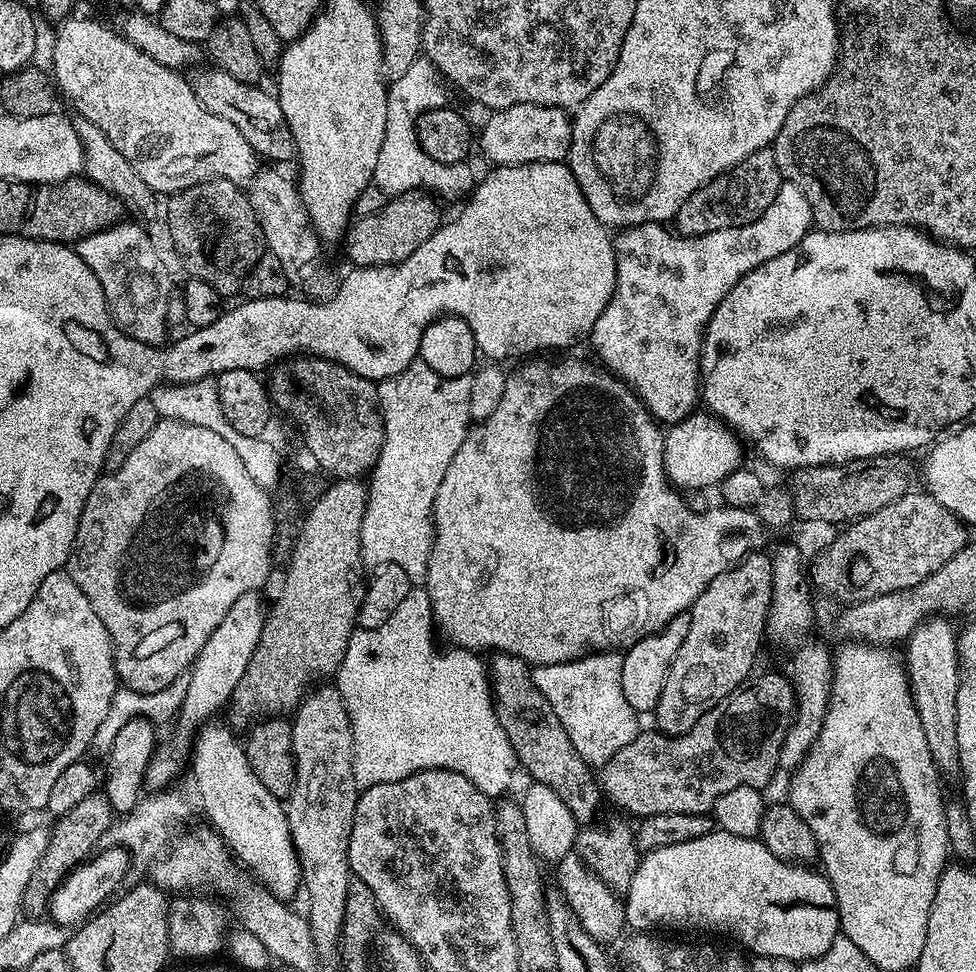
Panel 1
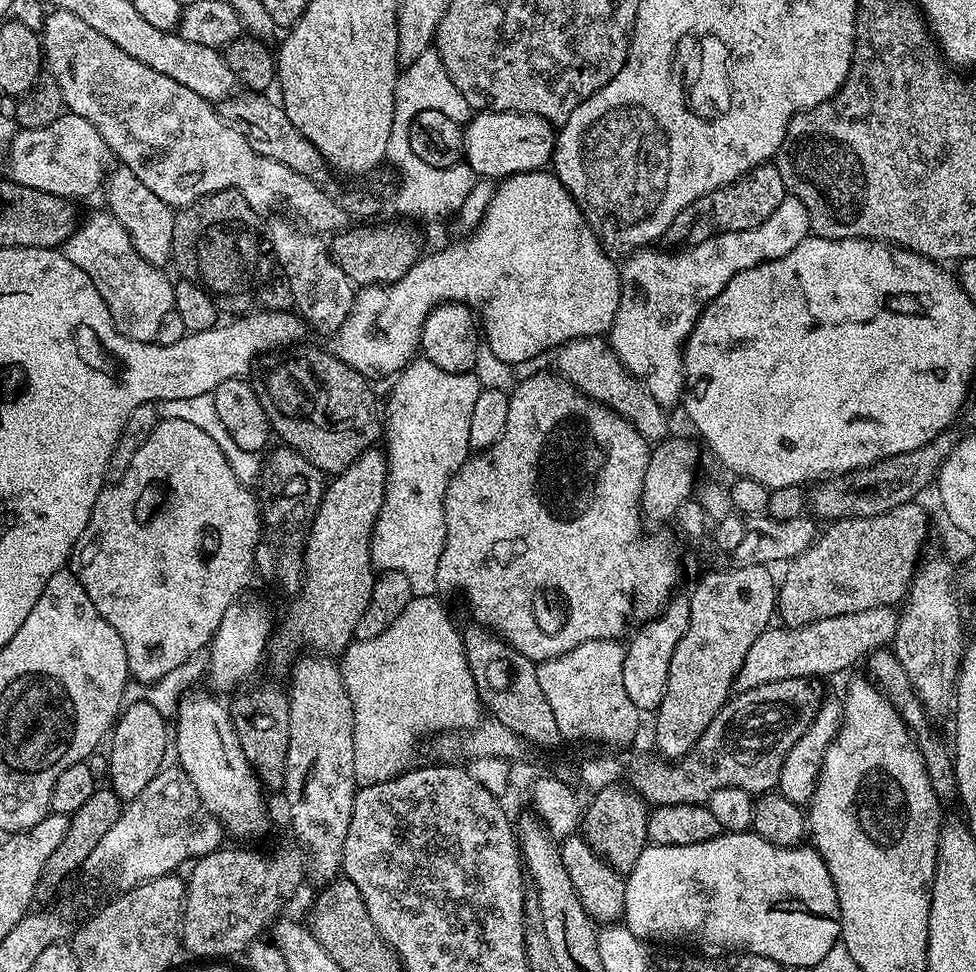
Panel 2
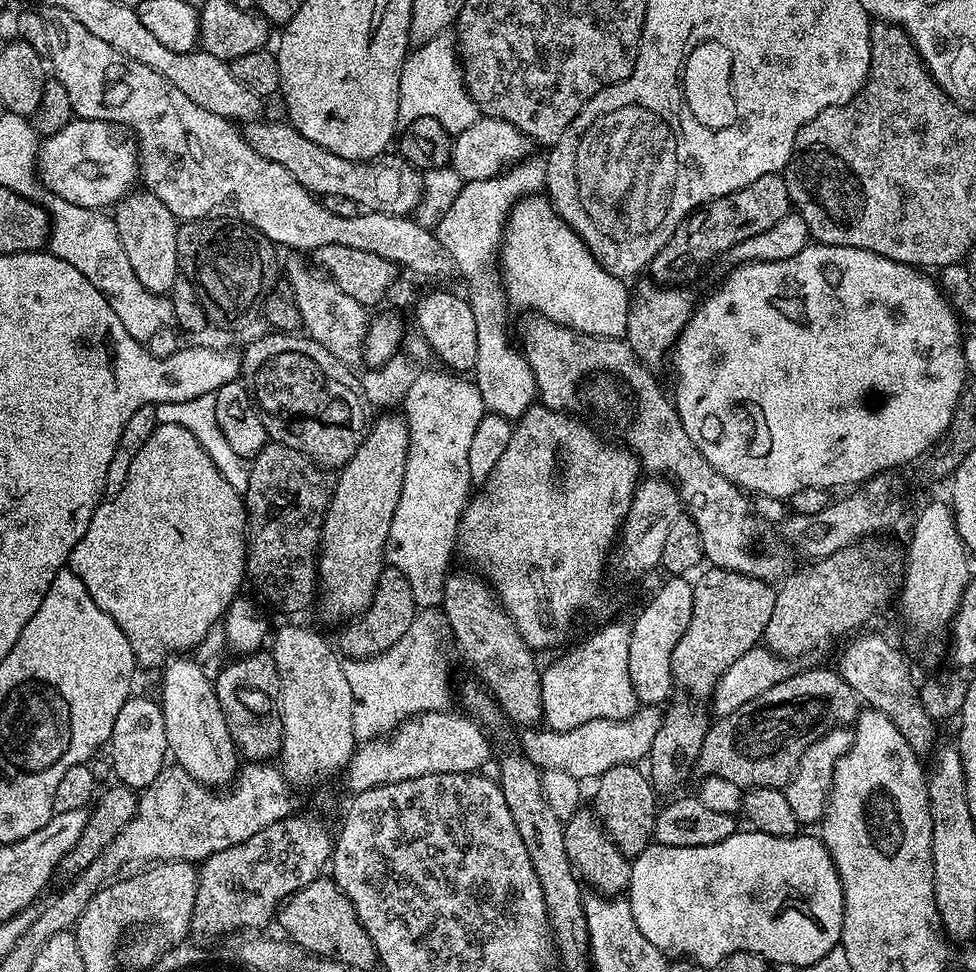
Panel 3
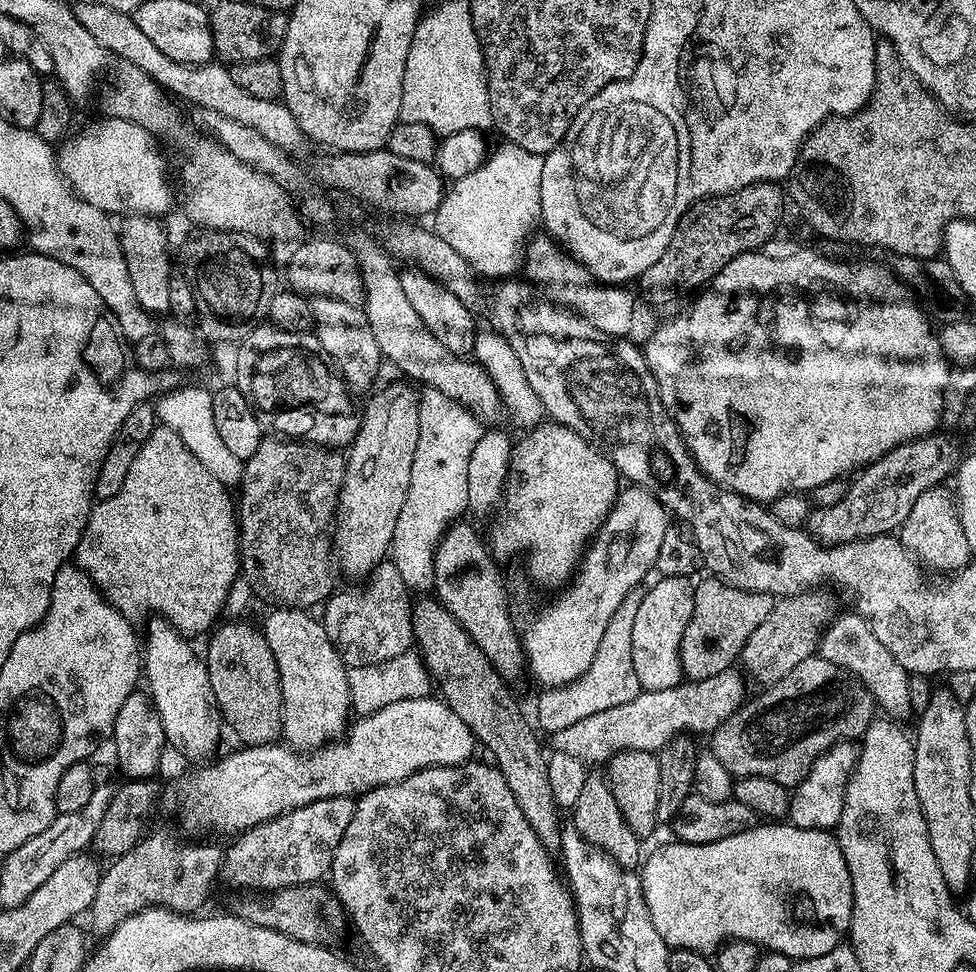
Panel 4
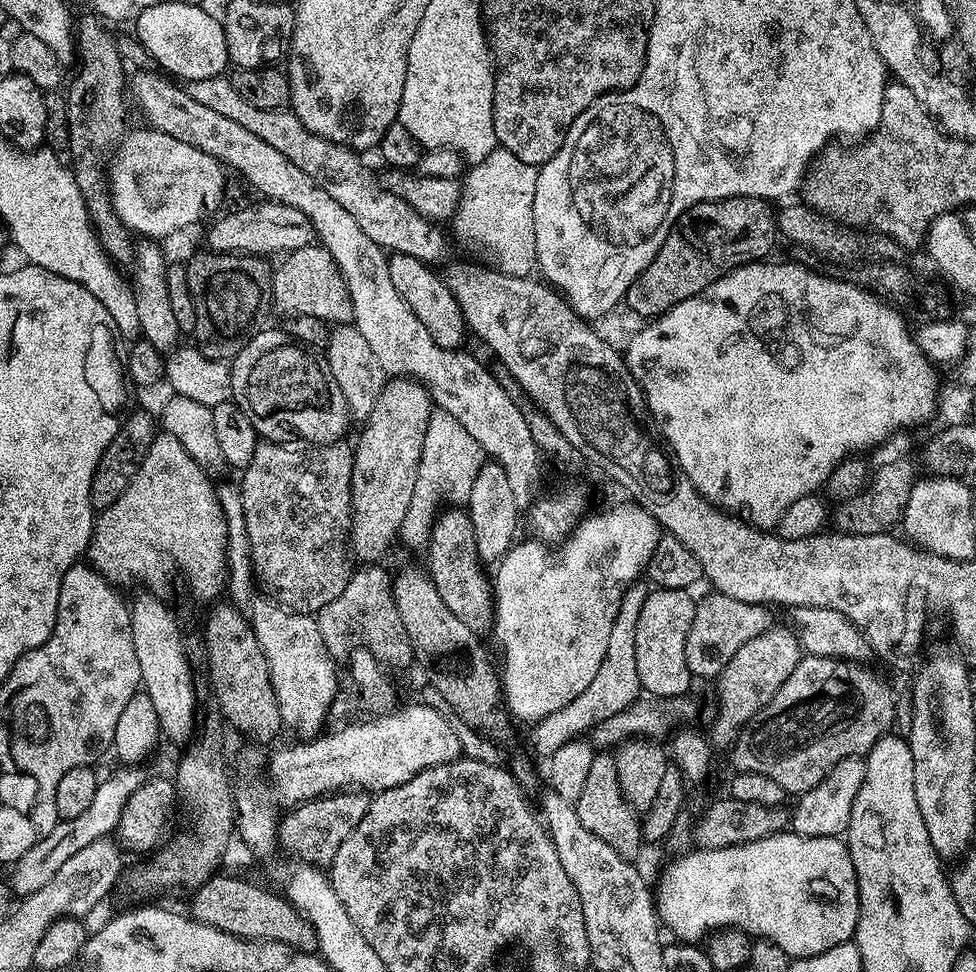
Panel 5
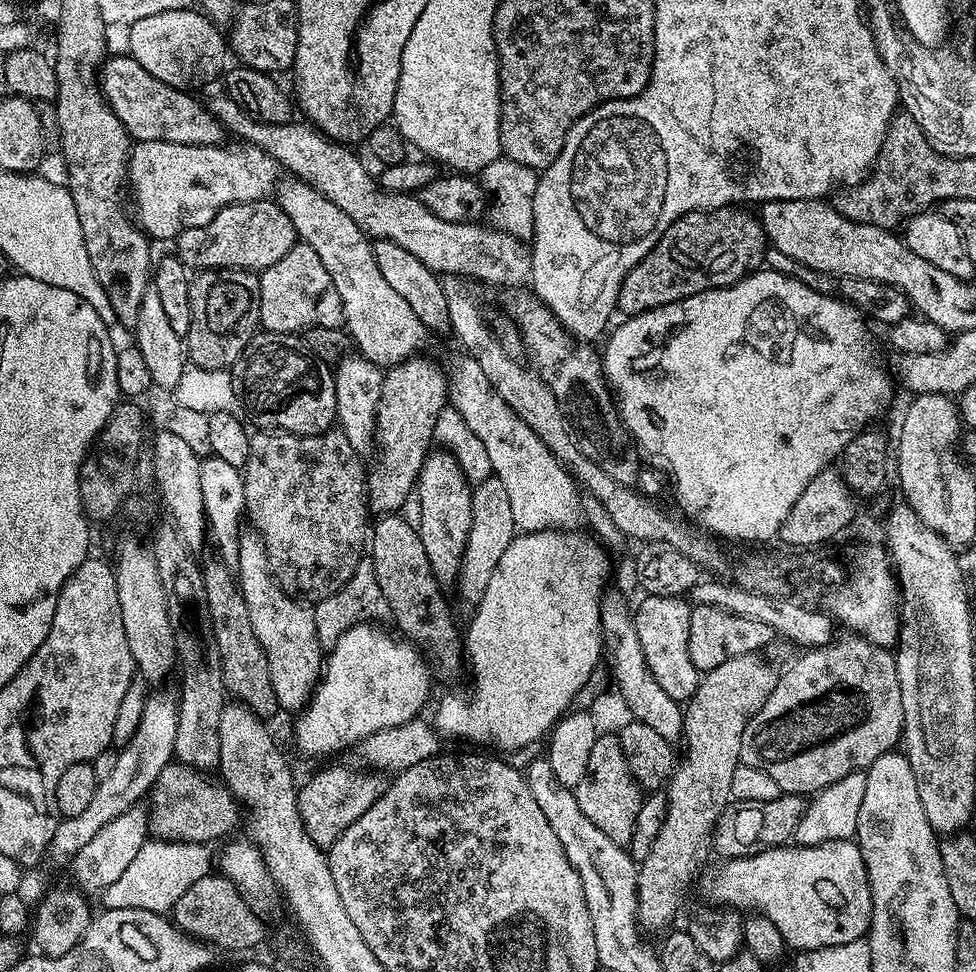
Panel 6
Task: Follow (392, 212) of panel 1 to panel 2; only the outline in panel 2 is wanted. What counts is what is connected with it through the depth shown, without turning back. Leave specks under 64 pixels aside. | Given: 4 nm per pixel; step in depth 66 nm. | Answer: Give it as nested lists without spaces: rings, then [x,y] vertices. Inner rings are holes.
[[[384,224],[381,228],[368,228],[372,226],[352,226],[347,230],[341,230],[331,237],[330,251],[338,266],[347,274],[349,280],[356,286],[367,286],[369,284],[393,284],[398,282],[414,266],[422,255],[420,249],[420,236],[412,228],[407,228],[404,224]]]

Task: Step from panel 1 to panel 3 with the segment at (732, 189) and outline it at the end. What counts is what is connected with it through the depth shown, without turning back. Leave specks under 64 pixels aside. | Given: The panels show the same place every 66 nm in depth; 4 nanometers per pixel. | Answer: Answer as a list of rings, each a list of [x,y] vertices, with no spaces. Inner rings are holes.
[[[766,174],[758,178],[758,182],[750,182],[750,186],[742,186],[716,200],[696,209],[684,217],[684,220],[670,234],[666,246],[658,250],[650,265],[651,279],[656,282],[680,282],[683,276],[692,276],[696,268],[704,264],[704,260],[712,260],[715,256],[723,257],[738,242],[746,242],[746,238],[754,238],[770,226],[774,226],[790,211],[790,201],[783,175]]]

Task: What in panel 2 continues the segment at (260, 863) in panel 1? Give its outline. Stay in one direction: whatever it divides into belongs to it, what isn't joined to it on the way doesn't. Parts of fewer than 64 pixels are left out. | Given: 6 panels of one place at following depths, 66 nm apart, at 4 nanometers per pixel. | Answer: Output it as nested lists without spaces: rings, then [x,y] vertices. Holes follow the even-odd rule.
[[[192,690],[180,701],[180,707],[174,717],[174,756],[178,759],[178,767],[187,774],[190,782],[194,782],[194,790],[200,796],[204,807],[226,825],[227,831],[236,836],[252,836],[264,824],[264,795],[254,769],[242,754],[242,742],[238,742],[236,727],[232,721],[232,713],[215,700],[215,695],[207,696],[204,692]]]

